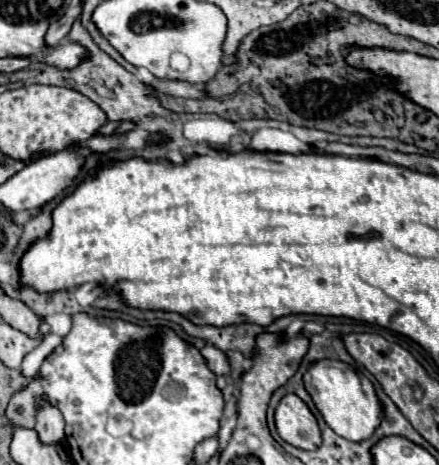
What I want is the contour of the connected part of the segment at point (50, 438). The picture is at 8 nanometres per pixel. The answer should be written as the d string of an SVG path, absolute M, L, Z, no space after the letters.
M46 397L36 409L36 427L42 443L60 443L64 439L64 417Z

